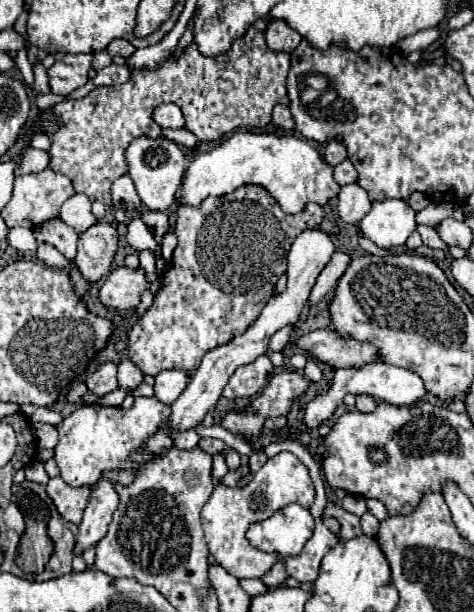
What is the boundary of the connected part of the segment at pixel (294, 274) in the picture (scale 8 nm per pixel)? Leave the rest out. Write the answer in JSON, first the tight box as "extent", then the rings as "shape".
{"extent":[168,231,334,431],"shape":[[[302,231],[302,235],[298,235],[298,239],[292,243],[292,249],[288,253],[288,285],[284,289],[284,293],[272,297],[260,317],[238,337],[234,337],[230,343],[226,345],[220,345],[212,351],[208,351],[200,363],[200,367],[196,369],[196,373],[192,375],[190,379],[190,385],[186,387],[186,391],[172,403],[172,415],[170,415],[170,421],[168,425],[178,429],[178,431],[184,431],[184,429],[192,429],[196,427],[204,415],[214,409],[216,401],[220,399],[220,393],[224,389],[224,385],[228,383],[228,379],[232,377],[232,373],[242,367],[242,365],[250,365],[254,363],[258,357],[262,355],[268,355],[270,361],[274,363],[274,367],[280,367],[282,365],[282,353],[270,353],[268,345],[270,345],[270,337],[284,329],[286,325],[296,325],[300,315],[302,315],[302,309],[304,305],[308,303],[308,297],[310,297],[310,291],[318,279],[318,275],[322,273],[322,269],[326,267],[326,263],[330,261],[334,253],[334,245],[330,241],[330,237],[324,233],[324,231]]]}

